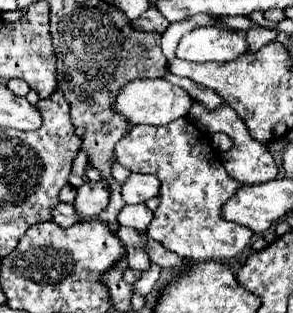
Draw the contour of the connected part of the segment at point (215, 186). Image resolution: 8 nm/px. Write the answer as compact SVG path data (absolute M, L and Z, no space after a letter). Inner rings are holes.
M174 122L168 126L134 126L122 140L118 140L114 148L116 156L112 164L122 164L130 172L140 174L154 174L160 178L160 206L154 210L154 220L150 222L146 234L160 242L166 250L176 252L178 256L190 260L190 262L210 262L210 260L228 260L238 254L250 244L250 238L254 232L250 228L238 226L236 222L228 222L222 218L222 206L238 192L242 186L238 180L234 180L222 166L218 154L212 150L208 140L198 140L198 130L190 126L190 122Z

